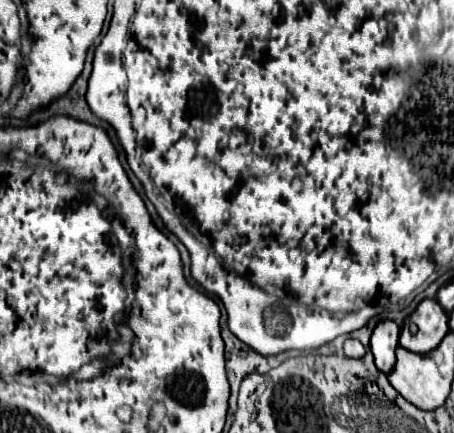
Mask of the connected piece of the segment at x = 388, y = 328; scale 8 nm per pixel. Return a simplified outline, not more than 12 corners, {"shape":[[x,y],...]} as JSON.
{"shape":[[383,320],[371,336],[375,366],[385,374],[395,368],[401,328]]}

